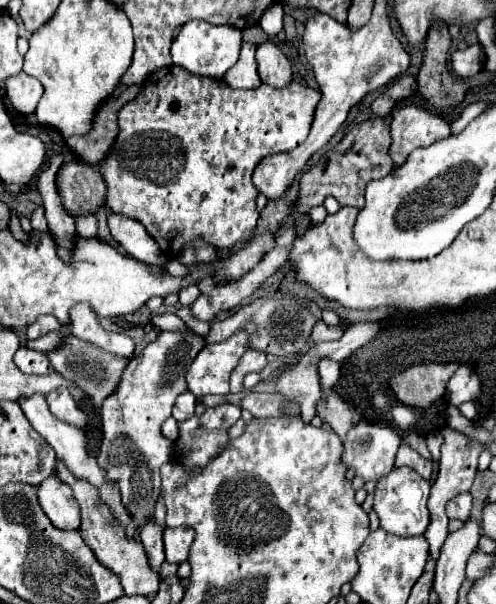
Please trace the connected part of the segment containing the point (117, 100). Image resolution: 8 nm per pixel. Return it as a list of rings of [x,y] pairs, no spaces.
[[[140,85],[126,89],[118,87],[96,111],[92,121],[92,131],[88,131],[88,135],[74,135],[72,139],[66,141],[70,149],[82,157],[84,163],[96,165],[98,161],[102,161],[104,155],[108,155],[108,149],[112,147],[118,133],[118,125],[116,125],[118,111],[138,93],[140,93]]]

